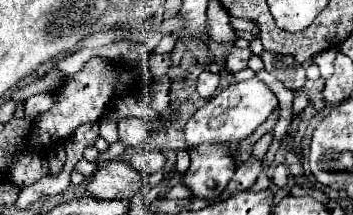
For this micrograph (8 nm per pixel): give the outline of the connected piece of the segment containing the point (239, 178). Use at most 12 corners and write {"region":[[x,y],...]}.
{"region":[[263,159],[239,165],[229,187],[221,193],[227,199],[253,187]]}

